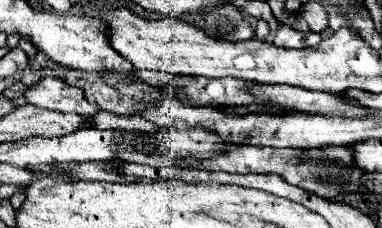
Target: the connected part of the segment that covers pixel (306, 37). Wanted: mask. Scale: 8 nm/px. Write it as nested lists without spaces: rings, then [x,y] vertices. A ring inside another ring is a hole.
[[[281,25],[277,35],[275,35],[275,45],[285,47],[285,49],[301,49],[306,47],[316,47],[322,41],[318,33],[297,31],[293,27]]]

